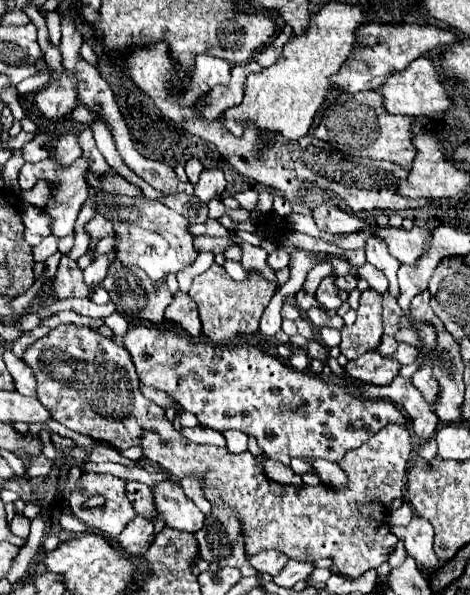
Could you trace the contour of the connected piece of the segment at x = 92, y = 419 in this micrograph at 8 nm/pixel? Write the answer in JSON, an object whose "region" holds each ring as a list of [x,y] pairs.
{"region":[[[61,324],[55,330],[51,330],[47,336],[33,342],[23,352],[23,362],[33,368],[33,374],[37,378],[37,400],[49,408],[51,416],[61,422],[63,426],[87,434],[93,440],[107,442],[109,446],[117,450],[127,450],[131,446],[141,446],[143,458],[147,458],[153,464],[163,466],[169,474],[175,478],[183,478],[187,474],[205,478],[205,496],[211,504],[227,504],[237,508],[239,518],[243,522],[245,532],[245,552],[249,556],[275,548],[279,552],[285,552],[291,560],[319,560],[319,558],[333,558],[335,566],[351,576],[359,578],[363,572],[381,566],[391,548],[397,544],[397,536],[389,532],[387,524],[387,510],[383,506],[389,506],[395,498],[401,498],[401,484],[405,486],[405,476],[409,468],[411,458],[411,434],[405,426],[389,424],[381,432],[377,432],[373,438],[369,438],[359,448],[345,454],[345,458],[339,462],[339,466],[347,472],[349,484],[343,490],[335,490],[327,484],[321,486],[281,486],[261,474],[261,470],[255,466],[255,458],[251,452],[233,454],[227,448],[209,446],[209,444],[195,444],[187,440],[181,432],[173,428],[173,424],[167,420],[163,408],[155,406],[151,400],[147,400],[139,390],[139,378],[135,374],[133,360],[129,352],[115,344],[111,338],[101,336],[93,328],[79,328],[73,324]]]}

